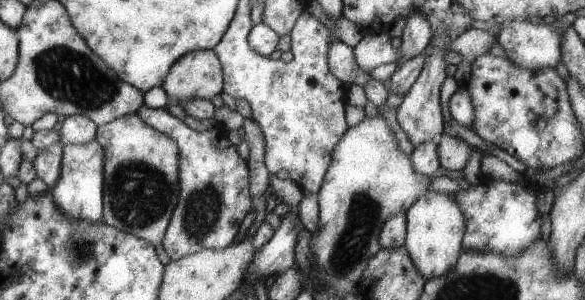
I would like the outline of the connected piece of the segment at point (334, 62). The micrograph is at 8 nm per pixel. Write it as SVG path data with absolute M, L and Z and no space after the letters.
M340 41L329 43L327 50L327 65L330 72L343 84L361 86L370 76L359 70L354 62L353 48Z

